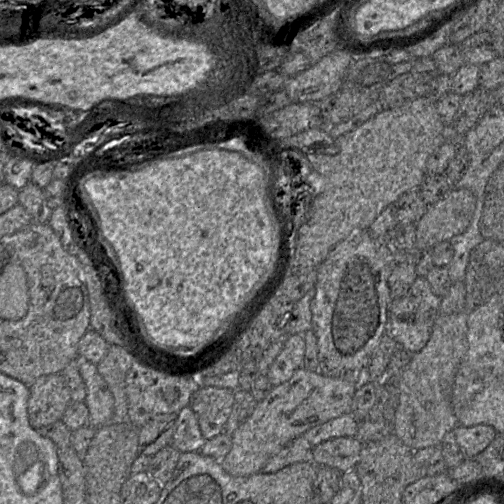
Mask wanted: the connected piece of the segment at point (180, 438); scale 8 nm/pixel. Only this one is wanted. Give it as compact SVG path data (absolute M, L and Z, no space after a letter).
M190 406L177 414L177 428L172 437L171 445L178 451L199 452L206 439L203 437L196 413Z

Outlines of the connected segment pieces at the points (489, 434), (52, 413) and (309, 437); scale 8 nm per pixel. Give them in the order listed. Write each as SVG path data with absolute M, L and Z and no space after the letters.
M458 425L454 430L457 444L466 459L473 459L494 440L497 433L489 425L465 427Z
M62 374L42 376L29 386L29 392L28 420L35 430L62 421L72 402L70 390Z
M351 414L342 415L309 429L303 437L311 447L337 437L355 437L358 422Z

